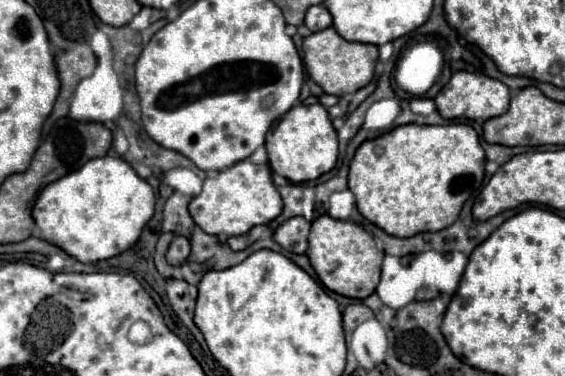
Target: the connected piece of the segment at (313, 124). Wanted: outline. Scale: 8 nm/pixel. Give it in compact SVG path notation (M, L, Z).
M321 104L293 106L269 132L265 148L269 154L271 170L295 184L317 180L337 164L337 132L331 126L329 114Z

